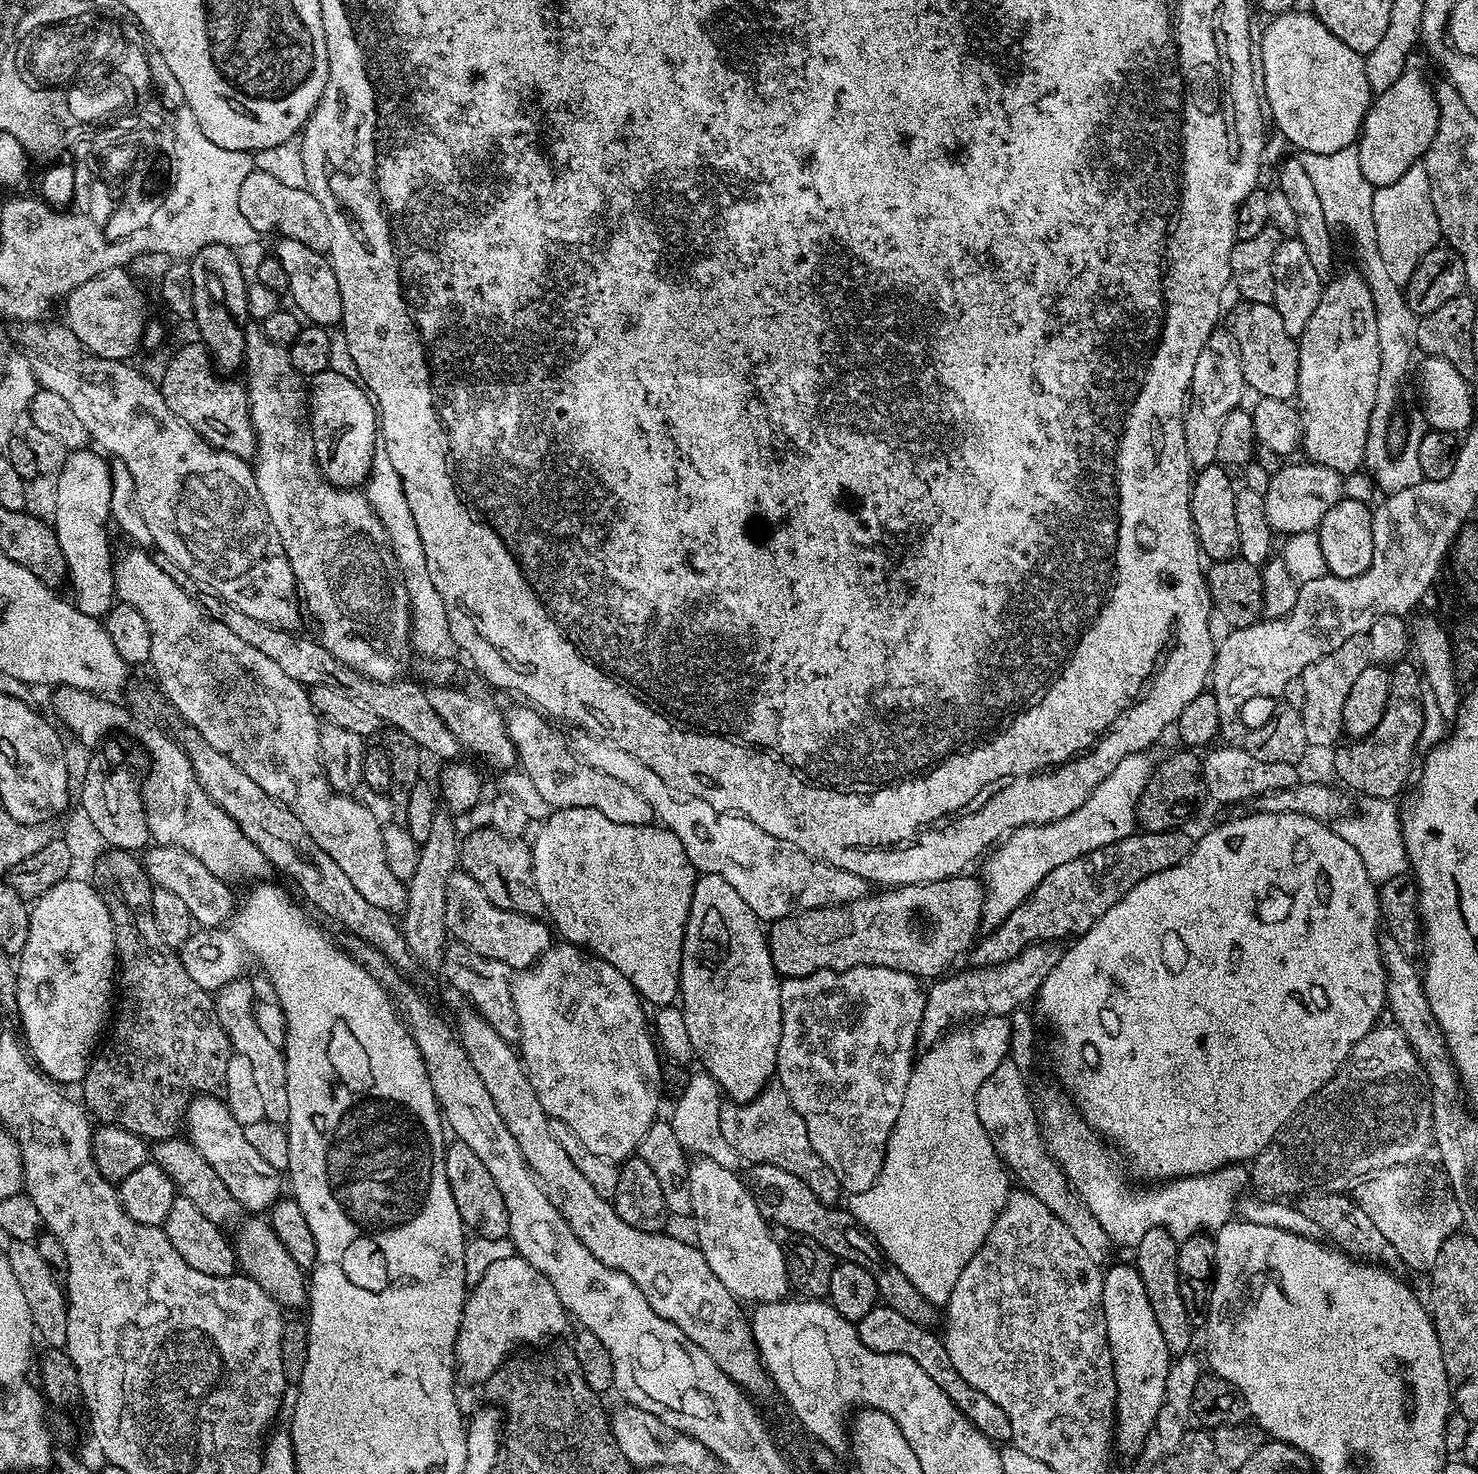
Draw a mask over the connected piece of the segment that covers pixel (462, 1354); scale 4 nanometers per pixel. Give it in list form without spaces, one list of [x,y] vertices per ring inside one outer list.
[[[512,1255],[496,1262],[483,1274],[481,1281],[470,1288],[464,1302],[464,1313],[456,1339],[456,1372],[465,1384],[483,1385],[491,1381],[496,1372],[509,1359],[508,1352],[519,1344],[540,1344],[543,1340],[555,1341],[570,1325],[570,1317],[550,1282],[530,1262]]]

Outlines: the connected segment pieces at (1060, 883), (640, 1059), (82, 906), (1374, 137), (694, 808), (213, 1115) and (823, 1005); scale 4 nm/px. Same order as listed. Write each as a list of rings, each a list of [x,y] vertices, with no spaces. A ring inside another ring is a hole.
[[[1140,830],[1112,845],[1102,846],[1063,863],[1046,874],[1027,900],[1017,906],[999,927],[989,931],[984,941],[981,939],[971,949],[971,963],[978,968],[1005,964],[1016,959],[1029,945],[1064,942],[1083,936],[1094,922],[1098,922],[1098,918],[1102,918],[1102,914],[1106,914],[1106,910],[1110,910],[1110,906],[1117,904],[1135,884],[1142,882],[1142,878],[1182,863],[1191,854],[1193,843],[1193,837],[1188,837],[1184,830]]]
[[[556,942],[536,959],[531,968],[515,973],[512,980],[512,998],[514,1010],[520,1023],[518,1055],[534,1090],[538,1094],[538,1102],[542,1102],[544,1113],[551,1119],[565,1124],[576,1135],[578,1142],[582,1142],[582,1146],[586,1146],[586,1150],[590,1150],[590,1154],[598,1154],[602,1159],[613,1162],[627,1160],[639,1149],[642,1138],[650,1131],[652,1125],[657,1123],[656,1111],[660,1108],[660,1096],[662,1097],[662,1085],[660,1083],[662,1060],[658,1055],[653,1033],[650,1031],[649,1017],[648,1020],[644,1017],[645,1005],[642,1003],[640,995],[634,990],[632,983],[622,974],[618,974],[618,970],[614,970],[614,966],[610,966],[610,962],[606,962],[601,956],[593,956],[591,952],[586,952],[574,944]]]
[[[76,879],[58,882],[58,886],[50,886],[46,894],[36,897],[30,908],[30,938],[26,938],[16,969],[16,1012],[24,1027],[23,1043],[36,1067],[60,1086],[79,1085],[87,1074],[97,1047],[96,1039],[108,1020],[108,1011],[114,1008],[114,985],[118,980],[116,939],[110,910],[106,910],[106,902],[102,902],[87,879]]]
[[[1412,66],[1405,67],[1394,86],[1375,93],[1355,145],[1358,166],[1362,166],[1366,182],[1370,182],[1373,189],[1390,186],[1390,182],[1398,182],[1410,166],[1421,163],[1430,142],[1434,142],[1439,117],[1433,85],[1428,85],[1427,78]]]
[[[583,730],[577,733],[570,740],[572,751],[594,766],[594,770],[602,770],[602,774],[618,778],[618,782],[624,782],[630,790],[640,794],[652,807],[655,819],[669,828],[678,842],[682,842],[682,850],[686,850],[686,858],[690,858],[697,873],[718,874],[718,878],[726,878],[726,882],[738,890],[742,902],[746,902],[746,906],[750,906],[762,922],[786,918],[795,912],[849,904],[852,900],[869,895],[869,881],[858,874],[808,856],[790,842],[782,842],[774,838],[774,834],[766,834],[766,830],[745,816],[719,812],[710,806],[710,802],[702,802],[702,798],[680,792],[662,782],[662,778],[658,778],[646,762],[638,762],[634,754],[622,750],[613,741]]]
[[[200,1094],[193,1097],[185,1112],[184,1130],[199,1153],[206,1158],[206,1162],[214,1167],[225,1183],[230,1194],[234,1195],[241,1209],[260,1214],[272,1207],[281,1195],[280,1186],[271,1172],[268,1163],[259,1157],[258,1152],[250,1142],[245,1140],[242,1124],[230,1114],[230,1110],[221,1097],[212,1094]],[[280,1192],[280,1193],[279,1193]]]
[[[864,964],[860,968],[847,968],[844,972],[825,970],[815,972],[809,976],[790,976],[780,982],[780,1006],[782,1012],[782,1038],[778,1042],[778,1062],[776,1063],[776,1076],[779,1087],[786,1090],[794,1110],[802,1114],[802,1122],[806,1122],[806,1130],[810,1138],[810,1146],[834,1170],[841,1189],[851,1194],[870,1190],[872,1183],[878,1178],[880,1167],[884,1161],[884,1151],[888,1149],[888,1139],[894,1130],[894,1122],[898,1122],[898,1114],[902,1110],[902,1098],[906,1096],[906,1086],[912,1077],[912,1065],[917,1059],[916,1044],[920,1040],[920,1023],[922,1014],[926,1010],[926,988],[921,977],[911,976],[893,968],[872,966]]]

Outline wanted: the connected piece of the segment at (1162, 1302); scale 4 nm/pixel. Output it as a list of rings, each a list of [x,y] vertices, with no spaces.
[[[1155,1228],[1146,1233],[1142,1238],[1142,1242],[1136,1244],[1134,1255],[1136,1255],[1134,1267],[1138,1270],[1138,1274],[1142,1278],[1142,1286],[1146,1286],[1146,1298],[1150,1298],[1150,1307],[1154,1310],[1154,1318],[1158,1318],[1158,1326],[1162,1330],[1162,1338],[1166,1340],[1168,1351],[1173,1357],[1183,1356],[1191,1349],[1188,1347],[1192,1344],[1194,1329],[1190,1318],[1186,1318],[1186,1305],[1183,1304],[1182,1294],[1178,1291],[1178,1266],[1176,1265],[1178,1241],[1166,1229]]]

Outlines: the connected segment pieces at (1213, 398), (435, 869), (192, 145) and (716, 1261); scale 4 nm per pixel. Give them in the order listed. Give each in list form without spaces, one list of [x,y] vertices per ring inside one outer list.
[[[1218,328],[1203,344],[1202,351],[1194,362],[1194,375],[1185,407],[1183,437],[1193,469],[1199,470],[1217,461],[1220,426],[1230,411],[1241,405],[1244,392],[1246,393],[1246,385],[1236,343],[1233,342],[1230,332]]]
[[[437,811],[429,837],[421,844],[418,867],[408,881],[408,898],[400,920],[401,932],[413,961],[428,972],[439,973],[444,966],[447,928],[445,926],[446,882],[459,863],[456,821],[447,811]]]
[[[188,120],[188,124],[184,124],[184,144],[176,148],[176,157],[176,192],[184,192],[184,216],[196,216],[192,224],[180,220],[180,244],[176,244],[176,248],[193,256],[202,246],[225,244],[230,249],[241,250],[258,240],[254,226],[250,226],[242,210],[238,210],[238,190],[242,190],[242,182],[246,182],[254,170],[253,153],[214,146],[214,142],[202,134],[198,122],[192,124],[192,120]]]
[[[705,1156],[693,1159],[688,1166],[688,1189],[690,1190],[691,1219],[696,1219],[695,1247],[704,1256],[706,1266],[714,1270],[718,1282],[730,1290],[730,1294],[741,1302],[752,1300],[753,1305],[773,1304],[789,1295],[788,1271],[784,1261],[784,1249],[776,1239],[764,1215],[758,1210],[754,1198],[748,1192],[743,1179],[733,1169],[718,1166],[716,1162]]]

